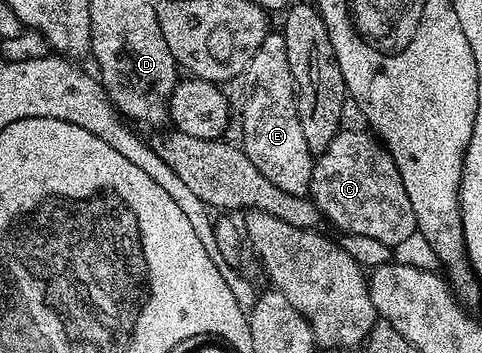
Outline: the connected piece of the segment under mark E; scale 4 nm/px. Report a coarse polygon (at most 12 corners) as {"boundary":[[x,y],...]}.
{"boundary":[[267,32],[244,73],[242,151],[280,190],[307,195],[288,46]]}

